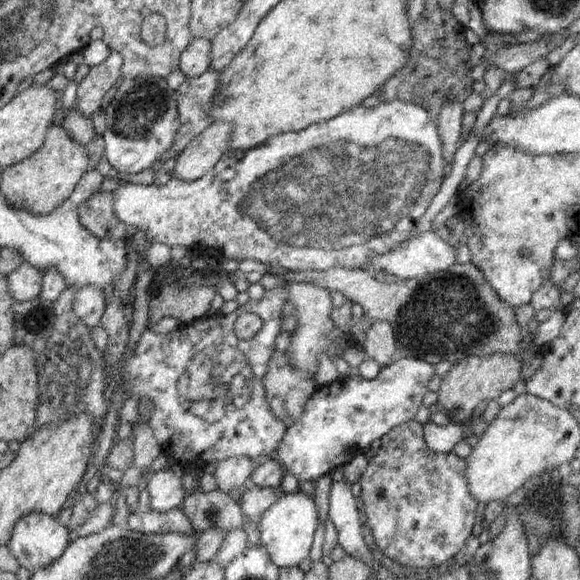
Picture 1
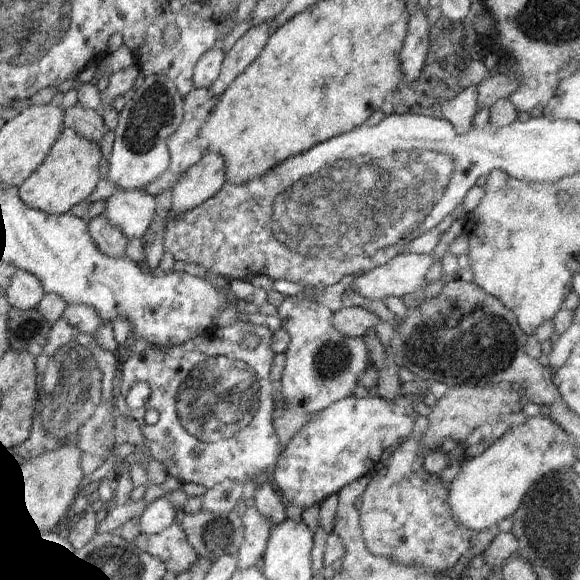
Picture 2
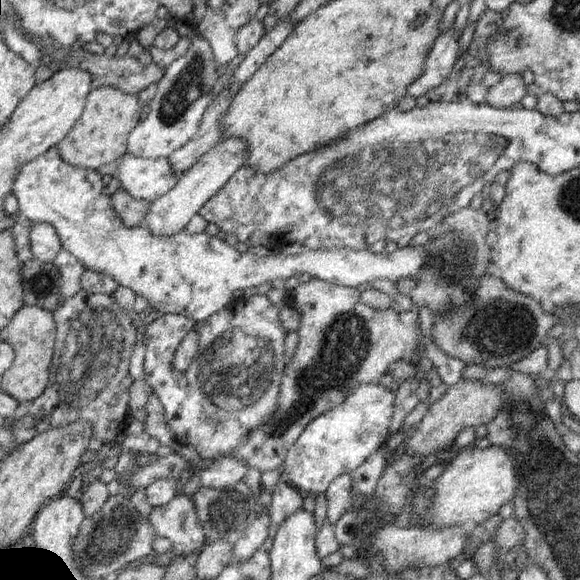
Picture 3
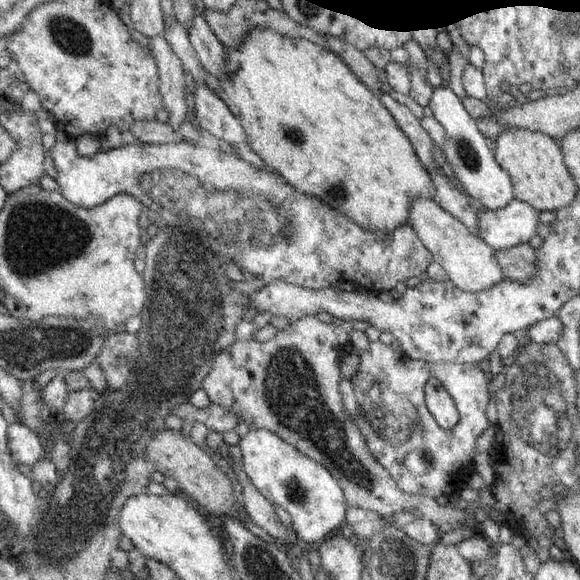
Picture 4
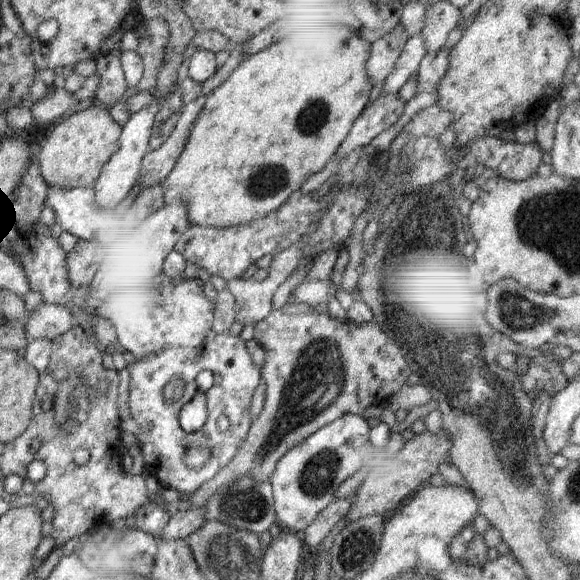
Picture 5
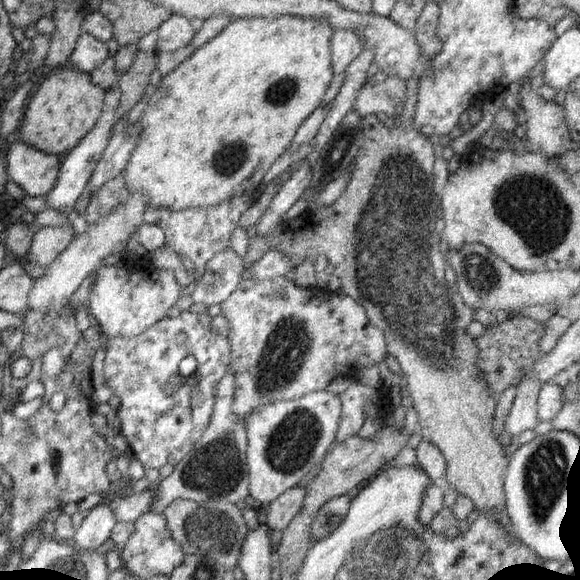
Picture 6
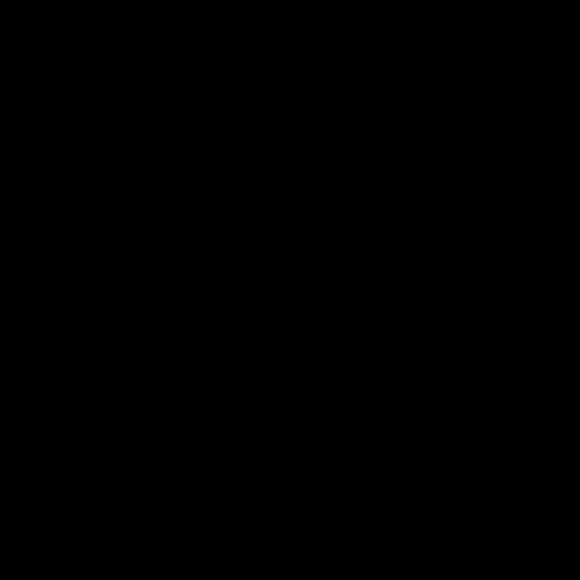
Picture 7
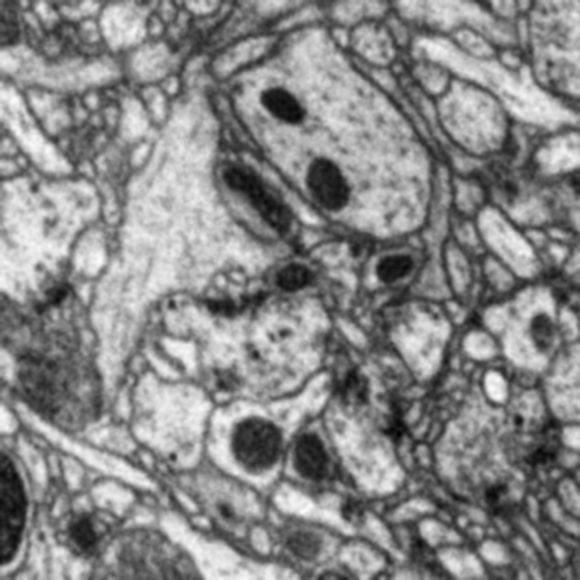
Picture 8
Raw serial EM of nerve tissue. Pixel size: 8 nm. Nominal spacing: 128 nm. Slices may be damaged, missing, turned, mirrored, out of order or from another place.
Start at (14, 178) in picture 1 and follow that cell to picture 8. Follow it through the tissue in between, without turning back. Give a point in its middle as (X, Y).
(472, 118)

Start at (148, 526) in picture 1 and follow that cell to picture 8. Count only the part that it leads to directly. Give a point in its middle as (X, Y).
(364, 563)

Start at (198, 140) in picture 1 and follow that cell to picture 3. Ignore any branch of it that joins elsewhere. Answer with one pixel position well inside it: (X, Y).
(169, 215)

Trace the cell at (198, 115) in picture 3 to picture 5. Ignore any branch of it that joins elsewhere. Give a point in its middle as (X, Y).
(118, 178)

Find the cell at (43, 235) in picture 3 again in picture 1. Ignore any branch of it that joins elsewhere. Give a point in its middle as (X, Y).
(25, 283)

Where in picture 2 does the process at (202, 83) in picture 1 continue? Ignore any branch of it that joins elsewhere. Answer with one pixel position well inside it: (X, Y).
(186, 148)

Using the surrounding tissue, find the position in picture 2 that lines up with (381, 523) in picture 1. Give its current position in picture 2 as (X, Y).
(381, 540)

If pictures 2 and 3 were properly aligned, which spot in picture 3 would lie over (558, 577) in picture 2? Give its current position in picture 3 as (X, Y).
(564, 568)

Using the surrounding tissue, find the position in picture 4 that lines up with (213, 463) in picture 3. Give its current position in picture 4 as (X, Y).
(413, 508)

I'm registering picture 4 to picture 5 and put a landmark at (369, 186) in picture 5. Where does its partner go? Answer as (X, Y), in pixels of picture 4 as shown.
(238, 203)

